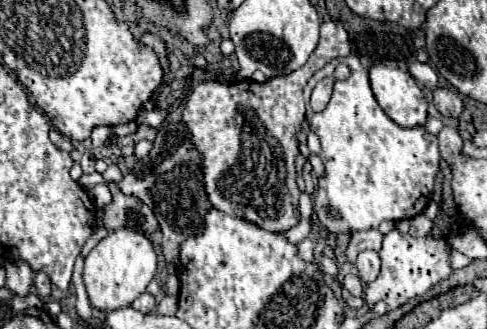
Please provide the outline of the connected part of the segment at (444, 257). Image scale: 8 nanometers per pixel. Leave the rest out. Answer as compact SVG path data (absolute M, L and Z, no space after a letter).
M391 230L383 238L383 246L379 250L381 258L381 272L373 284L367 284L365 288L365 304L373 306L375 302L383 300L389 310L399 308L411 298L417 298L425 294L431 286L445 280L451 274L451 262L449 254L445 250L447 240L445 238L413 238L411 234L401 234L399 230Z

